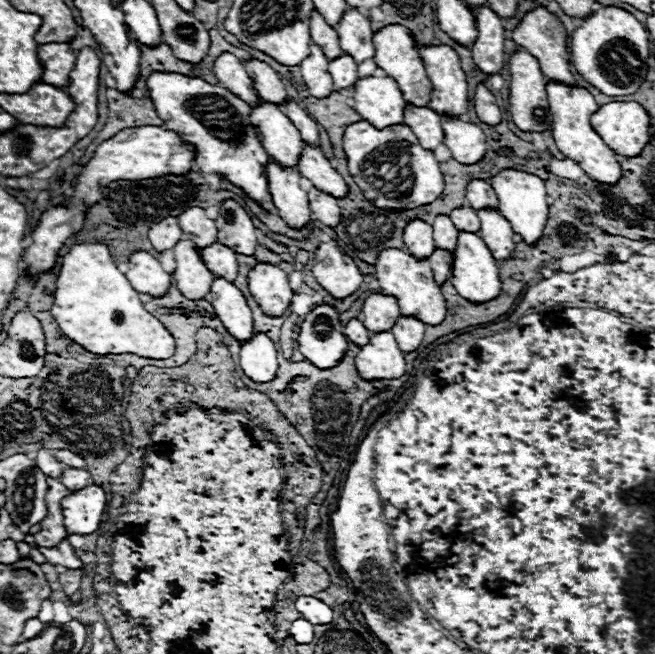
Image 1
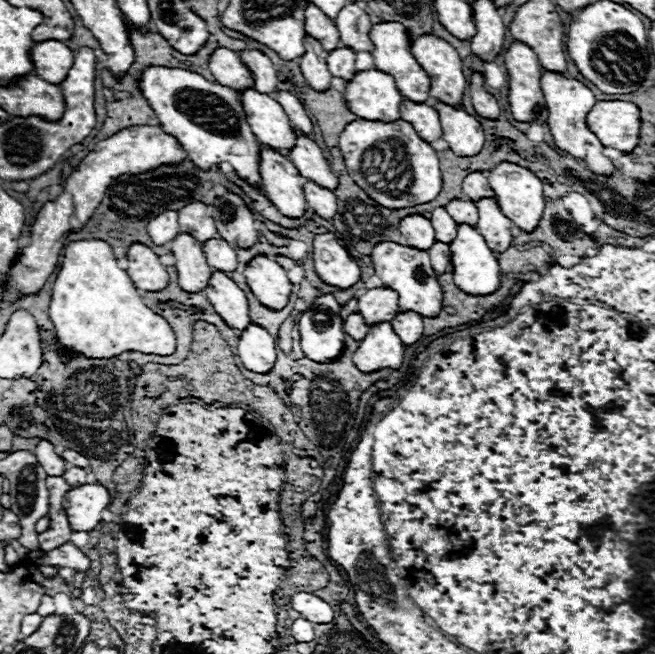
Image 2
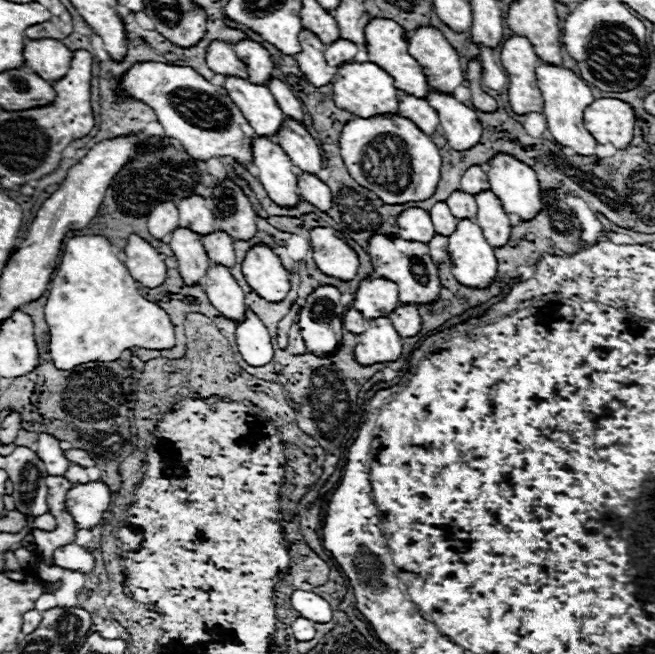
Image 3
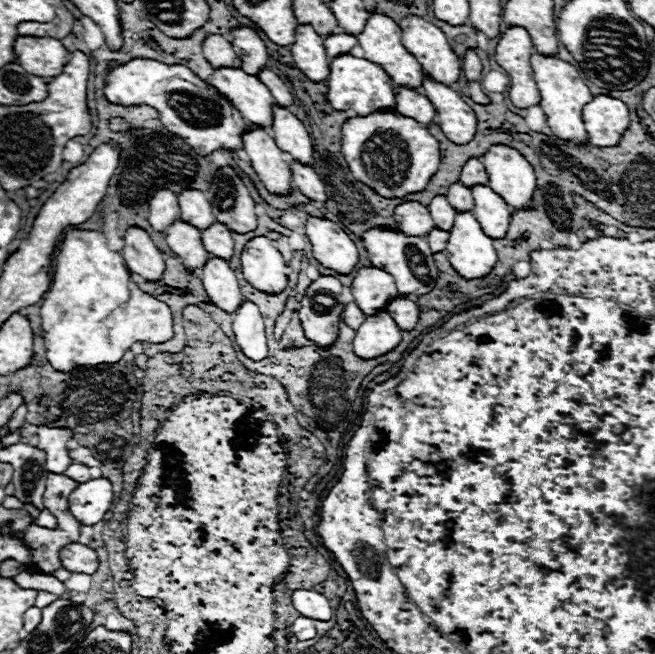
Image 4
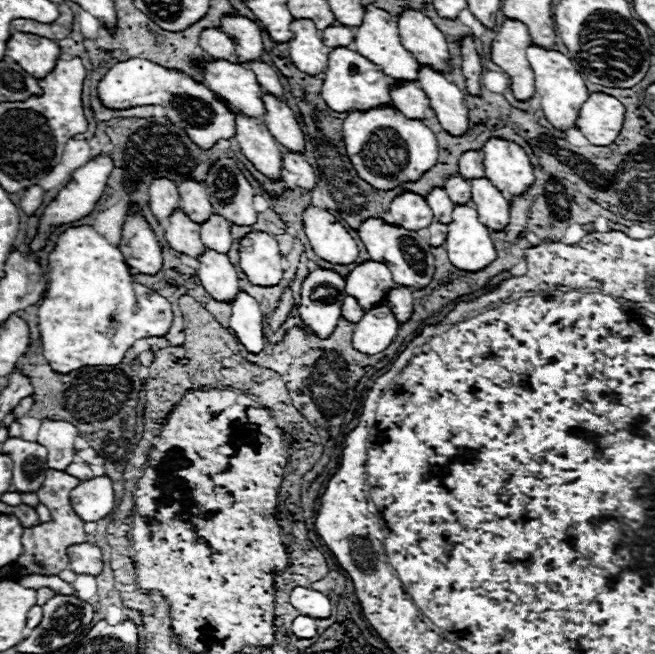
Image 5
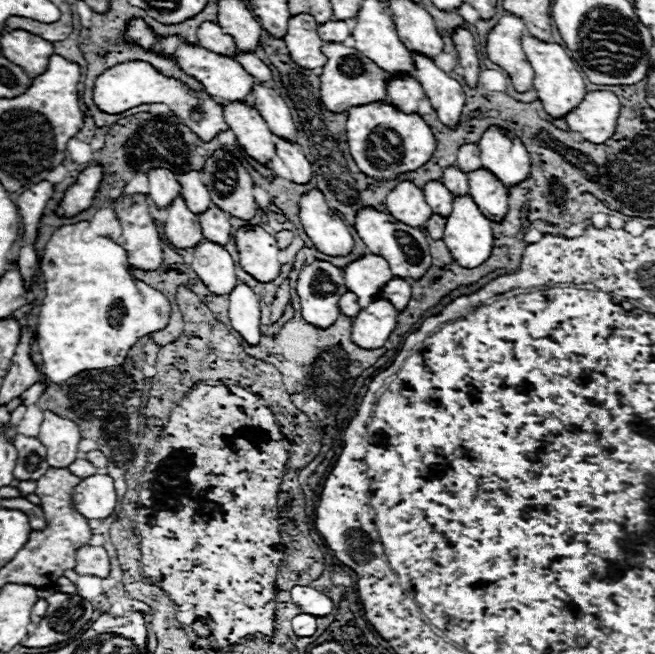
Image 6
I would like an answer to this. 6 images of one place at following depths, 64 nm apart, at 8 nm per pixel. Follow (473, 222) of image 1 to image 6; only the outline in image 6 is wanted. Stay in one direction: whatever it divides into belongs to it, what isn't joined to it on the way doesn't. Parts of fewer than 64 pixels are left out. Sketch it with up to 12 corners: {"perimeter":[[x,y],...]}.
{"perimeter":[[448,166],[442,182],[452,194],[468,194],[468,178],[458,166]]}

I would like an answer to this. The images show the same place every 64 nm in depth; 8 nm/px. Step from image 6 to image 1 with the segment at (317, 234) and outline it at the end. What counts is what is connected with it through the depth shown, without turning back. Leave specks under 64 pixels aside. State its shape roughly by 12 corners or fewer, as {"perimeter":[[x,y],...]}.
{"perimeter":[[336,240],[320,242],[314,276],[334,298],[352,294],[362,272]]}

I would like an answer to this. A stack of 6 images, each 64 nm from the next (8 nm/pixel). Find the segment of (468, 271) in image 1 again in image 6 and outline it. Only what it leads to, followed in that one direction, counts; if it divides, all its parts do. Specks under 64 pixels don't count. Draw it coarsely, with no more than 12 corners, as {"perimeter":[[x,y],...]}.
{"perimeter":[[470,194],[452,196],[444,242],[462,266],[492,252],[490,220]]}

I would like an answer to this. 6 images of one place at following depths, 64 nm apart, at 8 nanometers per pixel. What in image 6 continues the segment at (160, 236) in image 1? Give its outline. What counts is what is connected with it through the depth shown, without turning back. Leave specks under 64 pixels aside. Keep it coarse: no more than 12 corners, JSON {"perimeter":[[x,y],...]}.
{"perimeter":[[166,168],[148,172],[150,198],[168,206],[180,184]]}

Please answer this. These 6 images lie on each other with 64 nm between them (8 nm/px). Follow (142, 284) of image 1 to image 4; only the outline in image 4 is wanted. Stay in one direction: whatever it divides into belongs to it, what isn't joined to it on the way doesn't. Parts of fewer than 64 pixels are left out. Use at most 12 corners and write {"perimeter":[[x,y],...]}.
{"perimeter":[[142,228],[126,230],[122,256],[144,280],[164,274],[162,252]]}

